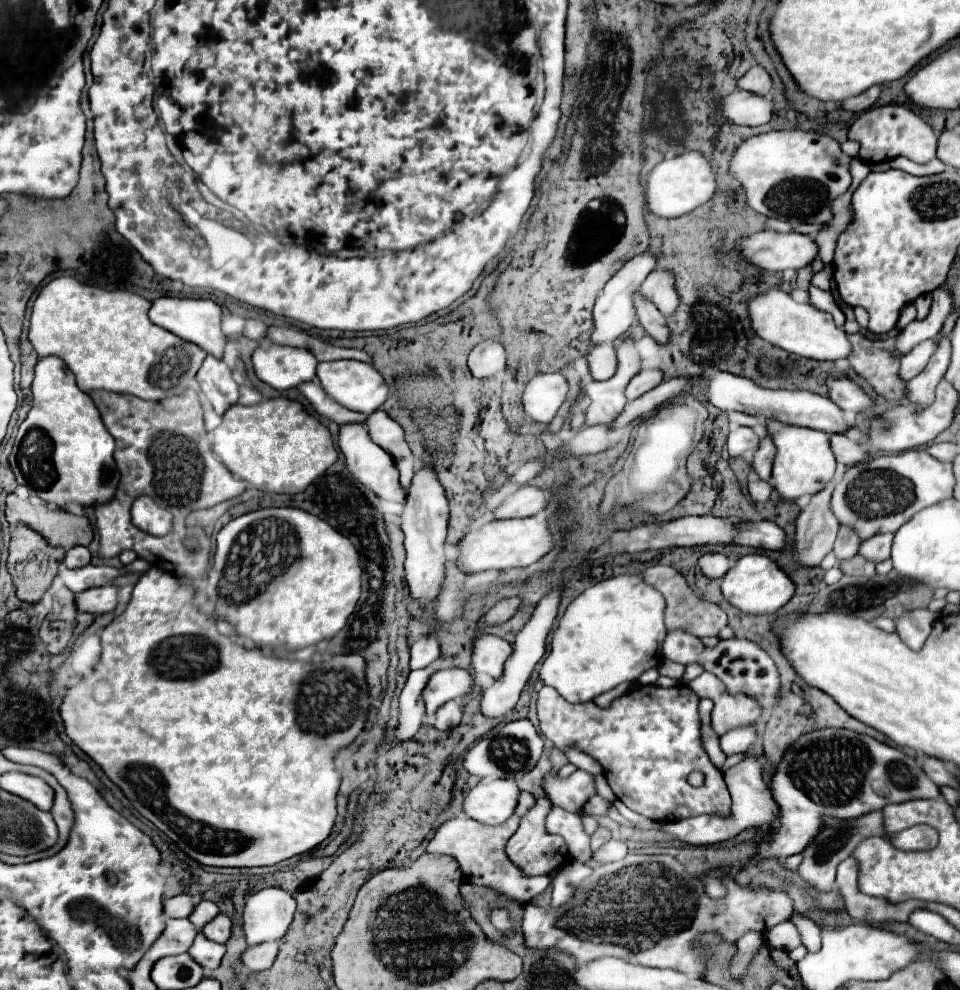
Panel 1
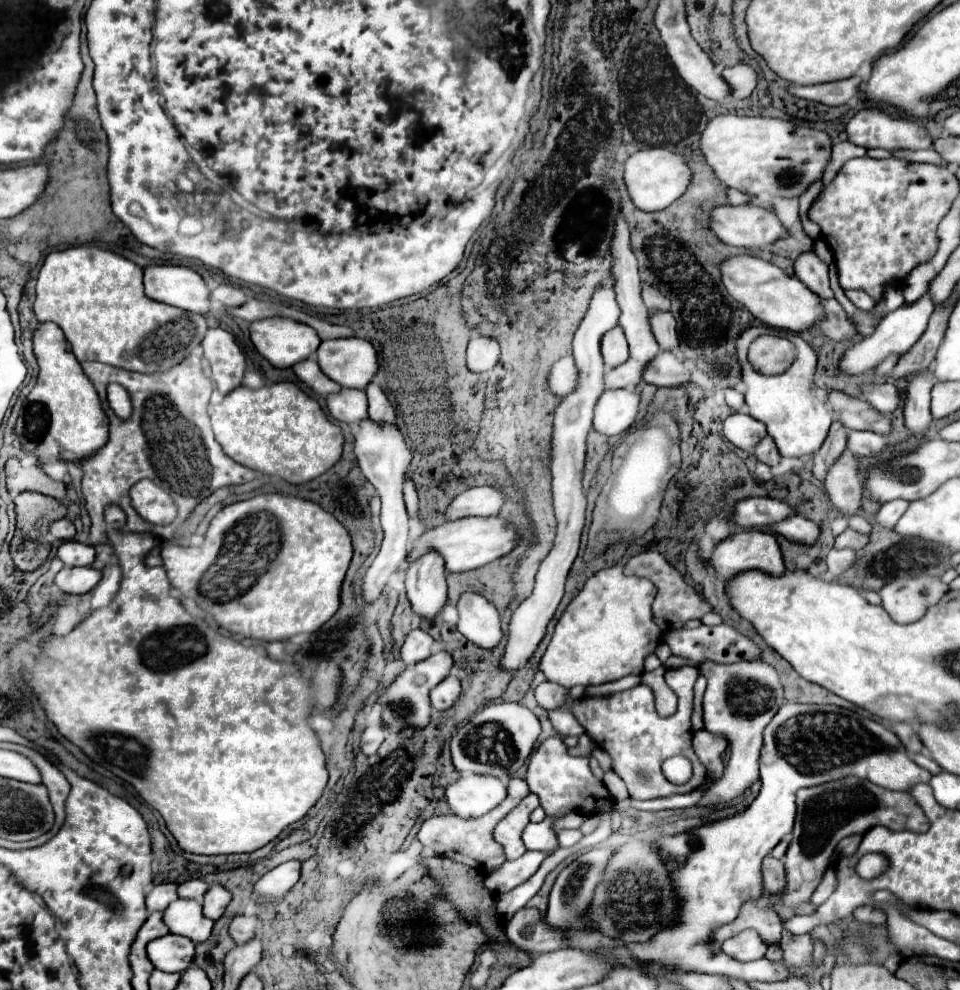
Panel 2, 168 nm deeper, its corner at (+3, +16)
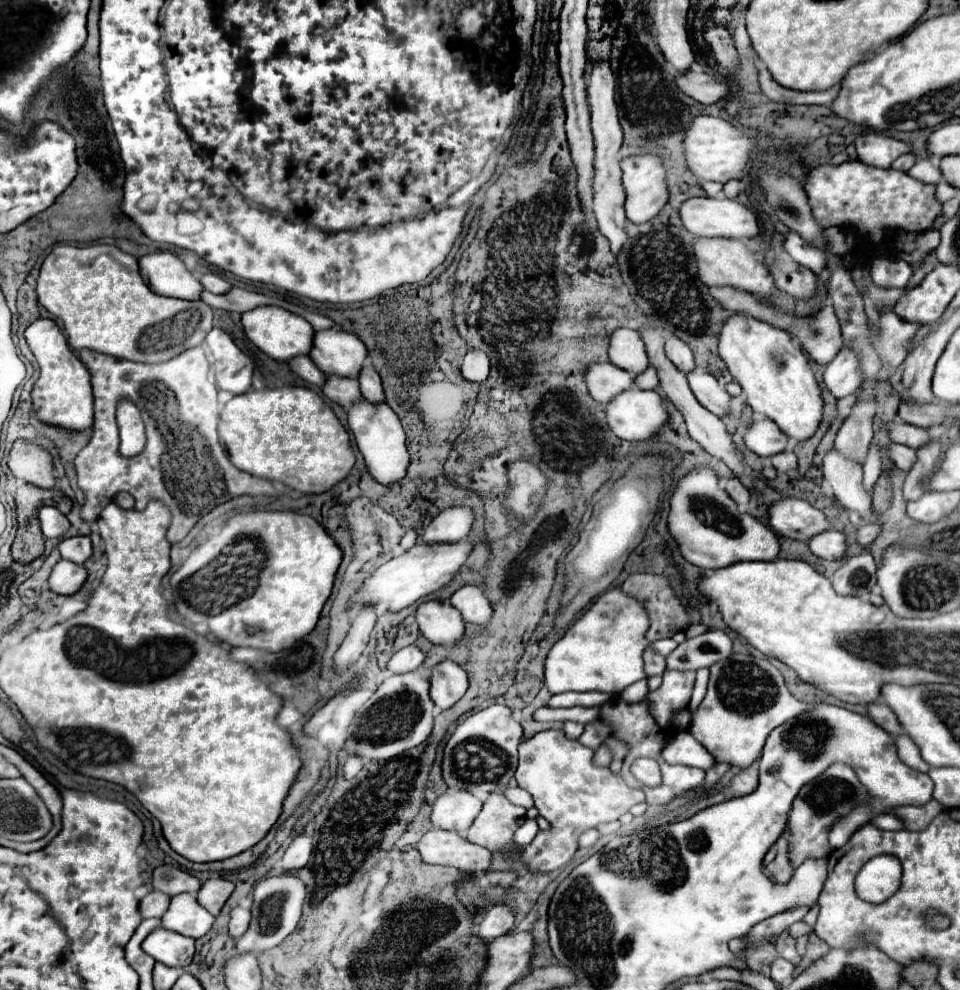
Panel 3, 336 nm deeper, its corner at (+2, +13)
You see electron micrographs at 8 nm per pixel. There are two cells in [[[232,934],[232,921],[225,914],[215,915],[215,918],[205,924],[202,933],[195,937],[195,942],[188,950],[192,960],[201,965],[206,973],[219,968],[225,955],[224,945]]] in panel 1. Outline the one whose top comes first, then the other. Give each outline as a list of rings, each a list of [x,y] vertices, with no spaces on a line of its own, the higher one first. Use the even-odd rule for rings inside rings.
[[[225,914],[215,915],[215,918],[202,928],[203,936],[217,944],[225,944],[232,934],[232,921]]]
[[[199,933],[195,937],[191,949],[188,950],[188,954],[190,954],[192,960],[203,967],[206,973],[209,973],[219,968],[225,951],[225,945],[212,942],[206,936],[203,936],[203,933]]]

